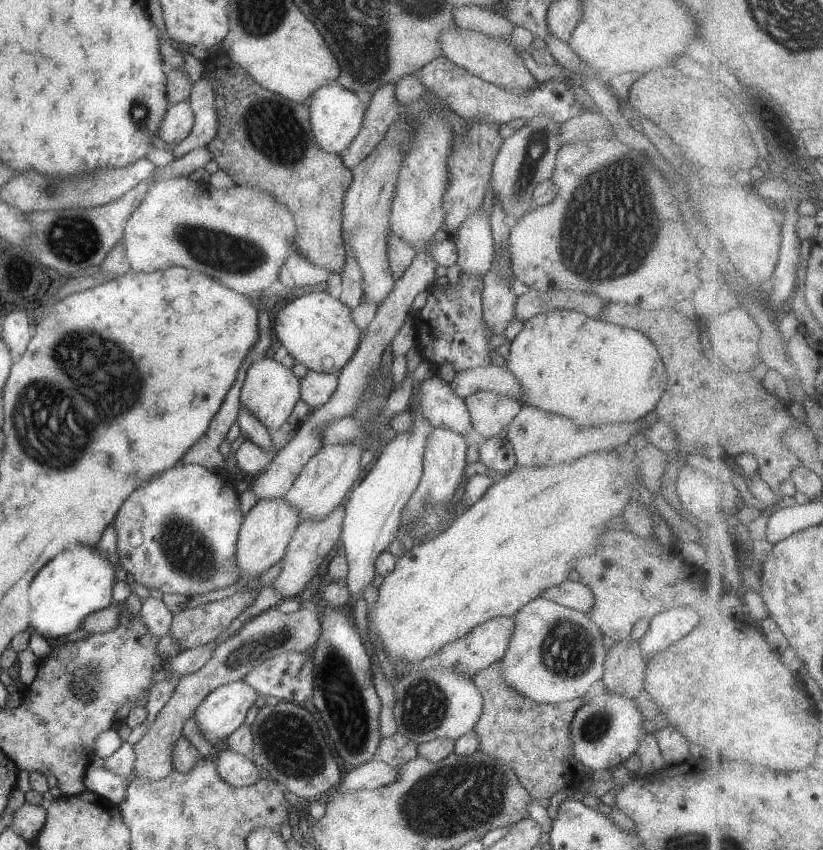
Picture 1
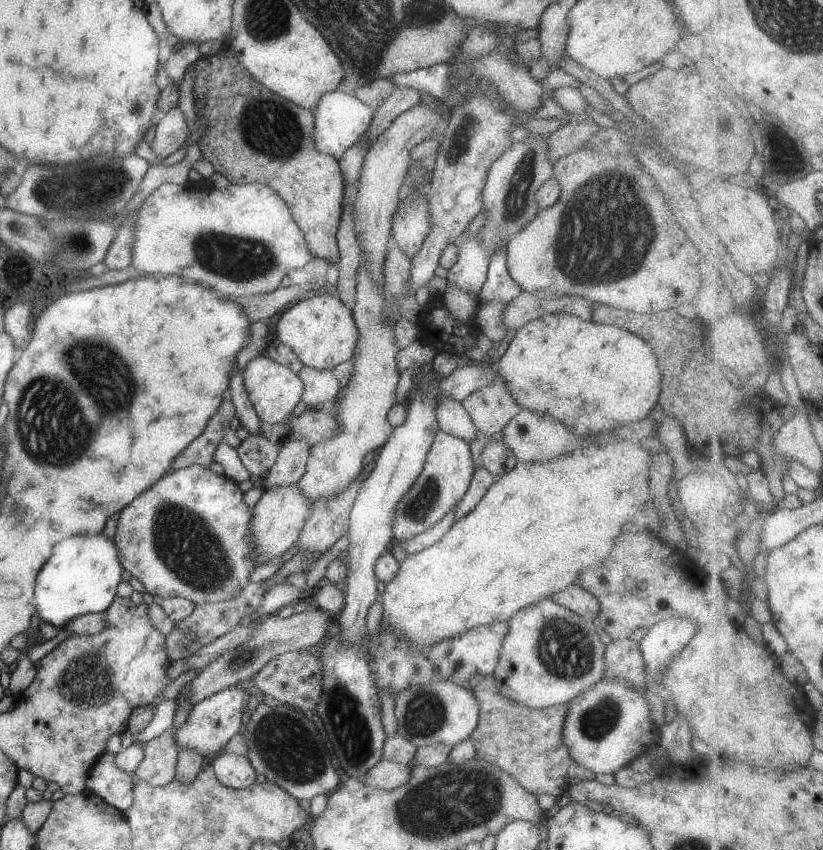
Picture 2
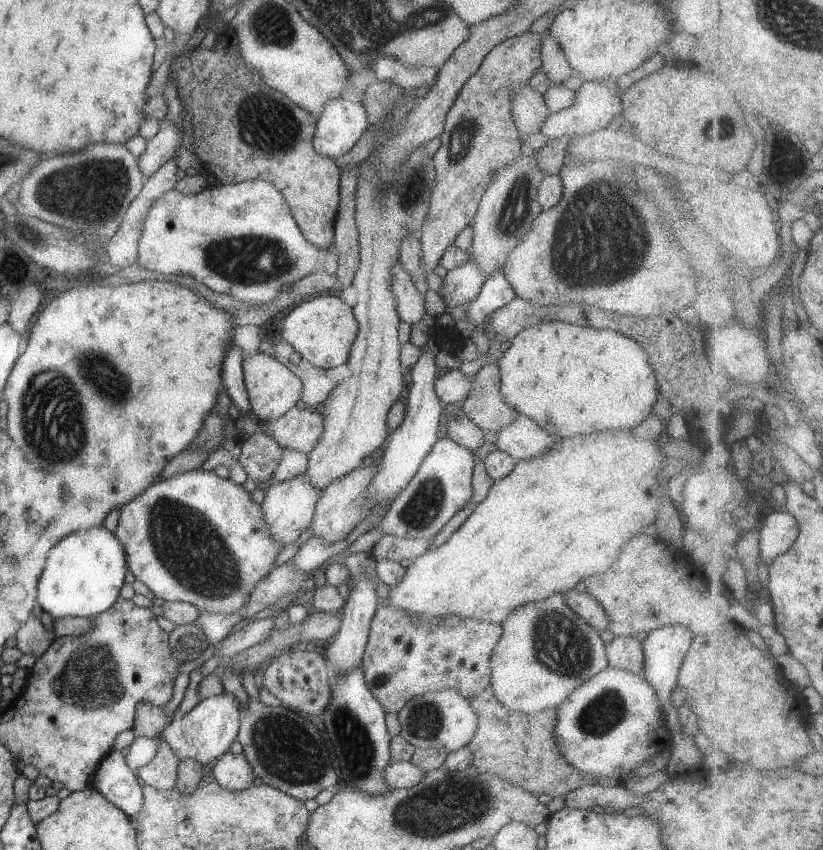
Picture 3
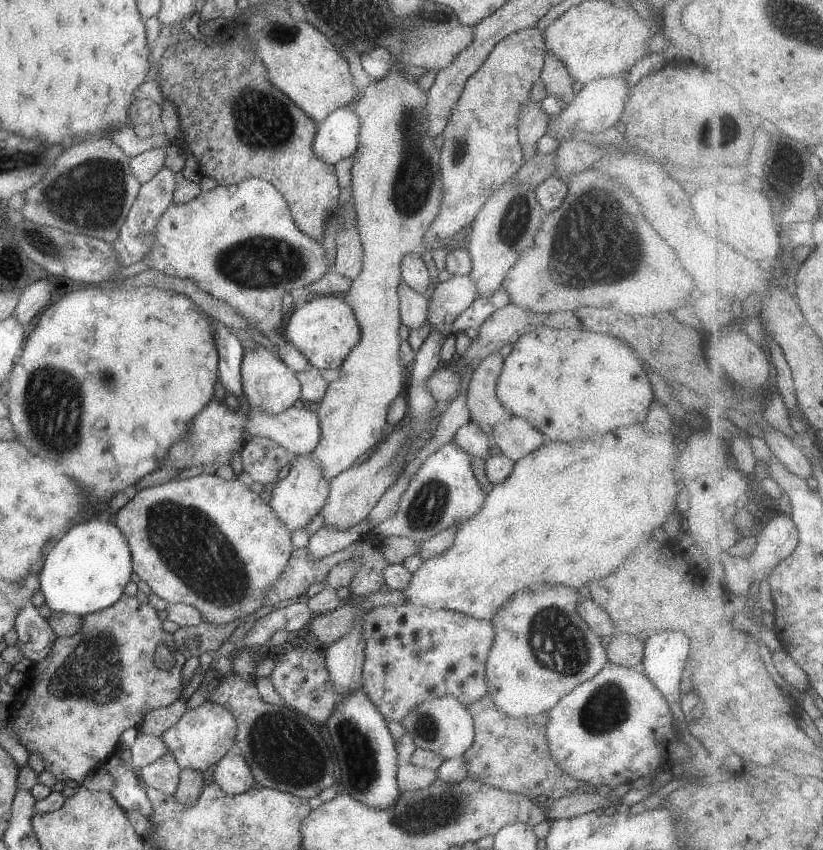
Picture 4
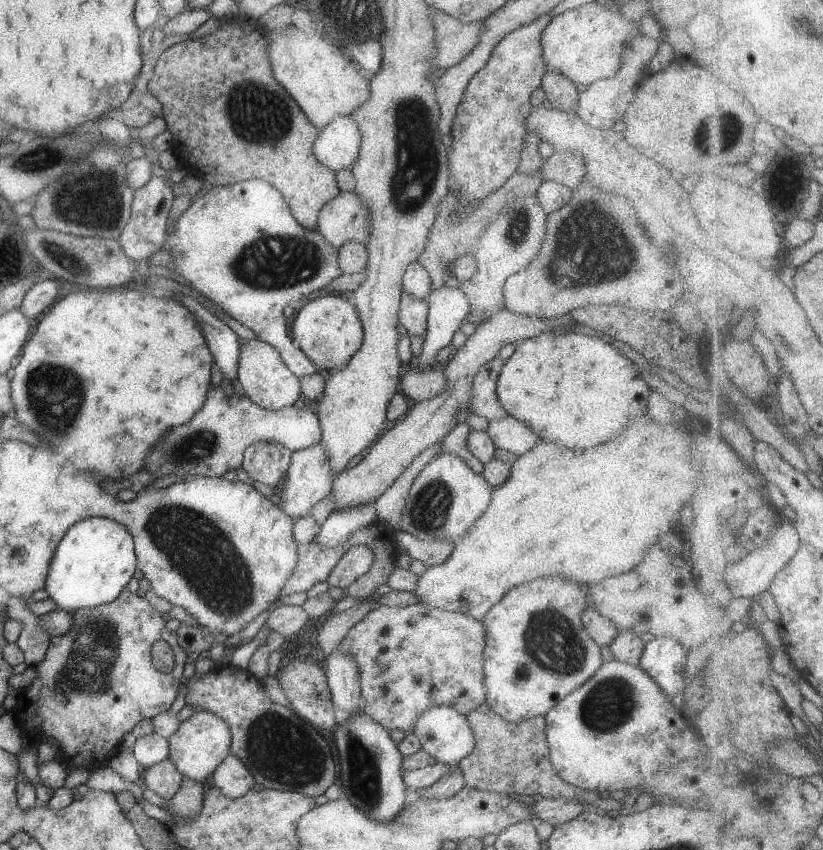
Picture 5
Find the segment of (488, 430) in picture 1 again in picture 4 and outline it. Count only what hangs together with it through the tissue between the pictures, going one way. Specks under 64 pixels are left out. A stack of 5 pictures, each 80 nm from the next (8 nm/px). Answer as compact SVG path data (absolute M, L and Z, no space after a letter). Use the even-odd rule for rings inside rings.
M499 352L490 353L474 368L469 379L465 406L470 421L493 428L507 422L512 415L503 408L496 396L496 380L502 369Z

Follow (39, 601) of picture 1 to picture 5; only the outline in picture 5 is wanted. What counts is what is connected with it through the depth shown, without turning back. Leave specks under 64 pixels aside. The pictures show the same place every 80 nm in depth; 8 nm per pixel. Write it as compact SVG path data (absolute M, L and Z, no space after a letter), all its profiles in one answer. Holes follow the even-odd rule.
M85 518L75 522L59 540L49 564L43 588L58 609L73 614L75 610L95 608L113 602L135 572L134 546L129 532L107 518Z

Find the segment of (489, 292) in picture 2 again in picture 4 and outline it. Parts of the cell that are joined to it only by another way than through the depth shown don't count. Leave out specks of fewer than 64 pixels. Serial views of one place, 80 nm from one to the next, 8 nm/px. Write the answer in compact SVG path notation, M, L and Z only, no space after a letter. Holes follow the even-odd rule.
M502 286L493 294L490 294L489 297L476 298L453 320L450 326L450 332L455 334L456 331L463 331L467 327L476 330L489 314L509 302L509 297Z

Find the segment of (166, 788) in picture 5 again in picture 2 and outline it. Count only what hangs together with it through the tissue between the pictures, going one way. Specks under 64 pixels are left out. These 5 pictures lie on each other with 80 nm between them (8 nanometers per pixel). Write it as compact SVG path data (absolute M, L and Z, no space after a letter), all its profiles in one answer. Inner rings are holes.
M169 726L160 736L143 742L143 760L135 768L133 773L134 779L145 780L145 782L152 786L163 786L163 784L167 784L167 782L173 780L174 767L179 750L177 744L175 744L175 740L173 740L173 734L175 734L175 727Z

